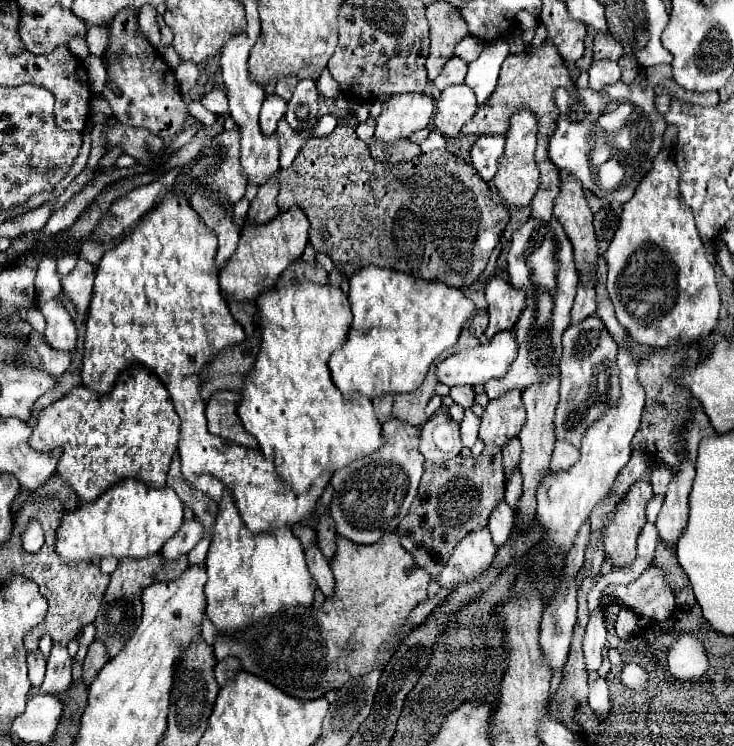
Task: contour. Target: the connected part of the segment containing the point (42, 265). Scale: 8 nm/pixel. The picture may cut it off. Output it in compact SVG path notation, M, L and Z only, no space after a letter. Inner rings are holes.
M45 256L45 258L37 264L35 288L37 288L39 302L41 302L41 300L57 298L57 294L61 292L61 278L57 276L55 266L57 266L57 260L55 260L53 256Z

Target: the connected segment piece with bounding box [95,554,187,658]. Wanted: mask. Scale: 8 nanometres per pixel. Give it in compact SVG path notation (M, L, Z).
M153 554L141 560L133 560L133 558L125 558L119 562L117 570L111 574L111 582L105 590L101 608L97 612L95 618L95 640L101 640L107 646L107 654L113 658L121 652L121 648L127 644L127 640L133 636L135 628L141 622L141 592L143 592L143 582L145 588L153 582L161 582L161 580L175 580L181 576L181 572L187 568L187 556L181 556L179 560L171 562L171 564L163 564L161 554Z

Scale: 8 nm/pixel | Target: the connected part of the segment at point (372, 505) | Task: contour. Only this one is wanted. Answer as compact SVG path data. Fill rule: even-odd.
M389 418L383 422L385 446L373 452L373 456L359 458L333 474L331 486L335 494L331 500L331 516L339 536L355 544L375 544L385 532L397 528L417 496L419 478L423 474L425 458L419 452L419 434L421 430L417 426Z

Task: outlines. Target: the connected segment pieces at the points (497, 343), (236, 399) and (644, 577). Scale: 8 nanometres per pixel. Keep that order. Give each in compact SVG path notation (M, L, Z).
M509 330L497 332L489 344L481 344L477 348L461 350L457 354L451 354L443 362L439 362L437 376L439 376L439 382L443 382L447 386L459 386L459 384L477 386L477 384L487 384L493 378L503 378L509 372L515 356L517 356L517 342L515 342L513 334Z
M217 392L209 402L207 402L207 422L209 422L209 432L215 436L221 436L223 440L235 442L245 448L257 448L255 436L245 432L239 416L237 416L237 406L241 404L241 394L239 392Z
M649 566L635 582L615 588L615 596L633 612L651 618L653 622L663 622L675 610L675 596L665 582L659 568Z

